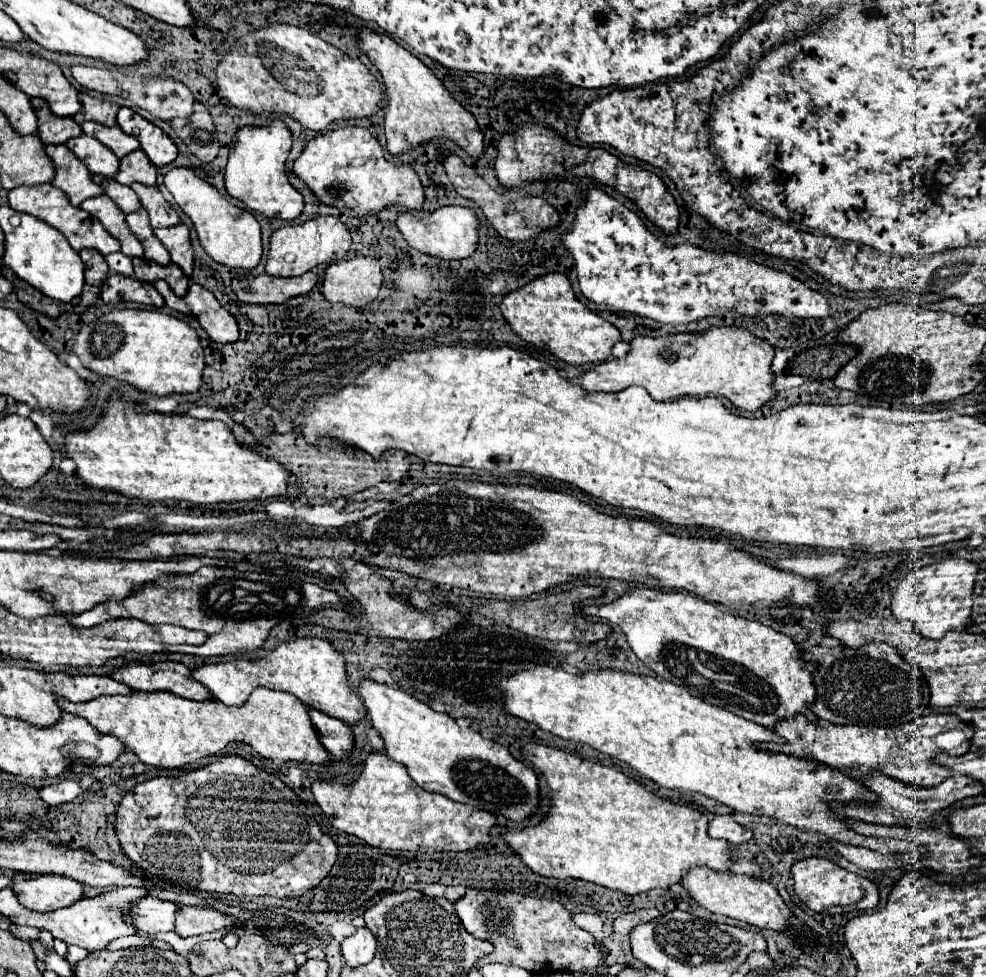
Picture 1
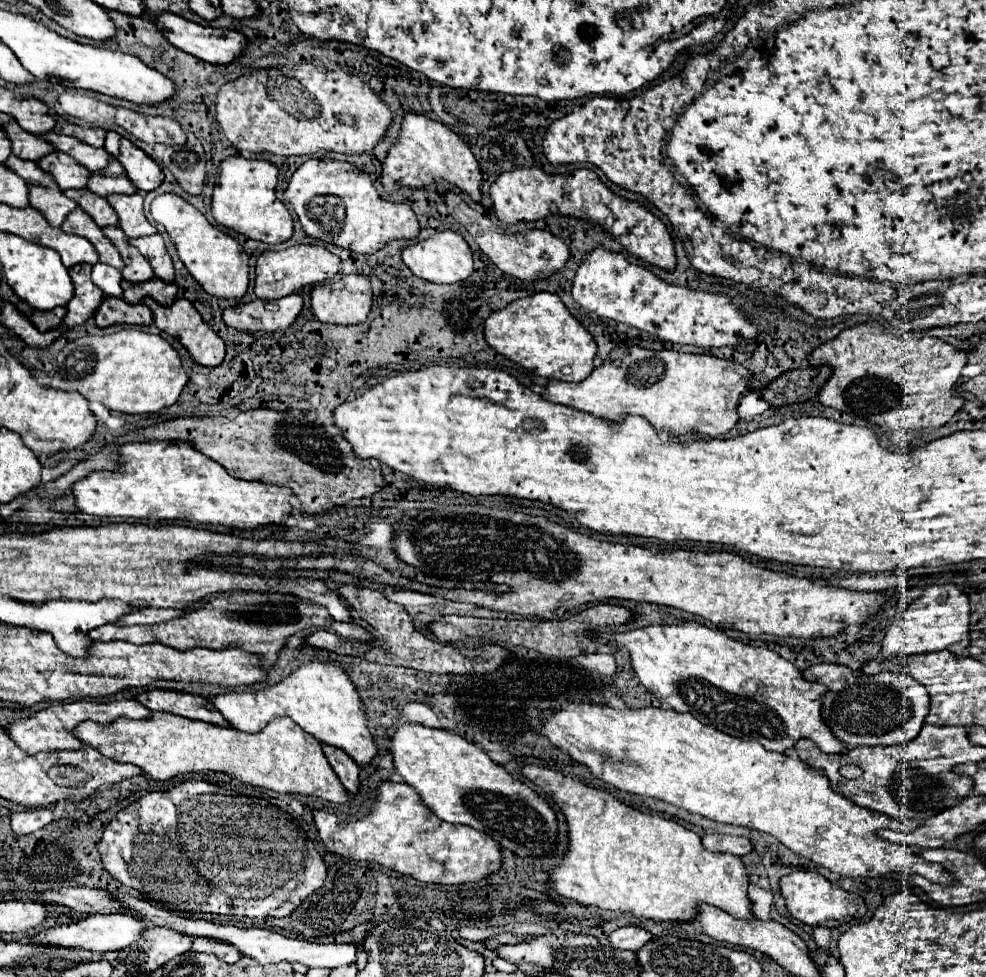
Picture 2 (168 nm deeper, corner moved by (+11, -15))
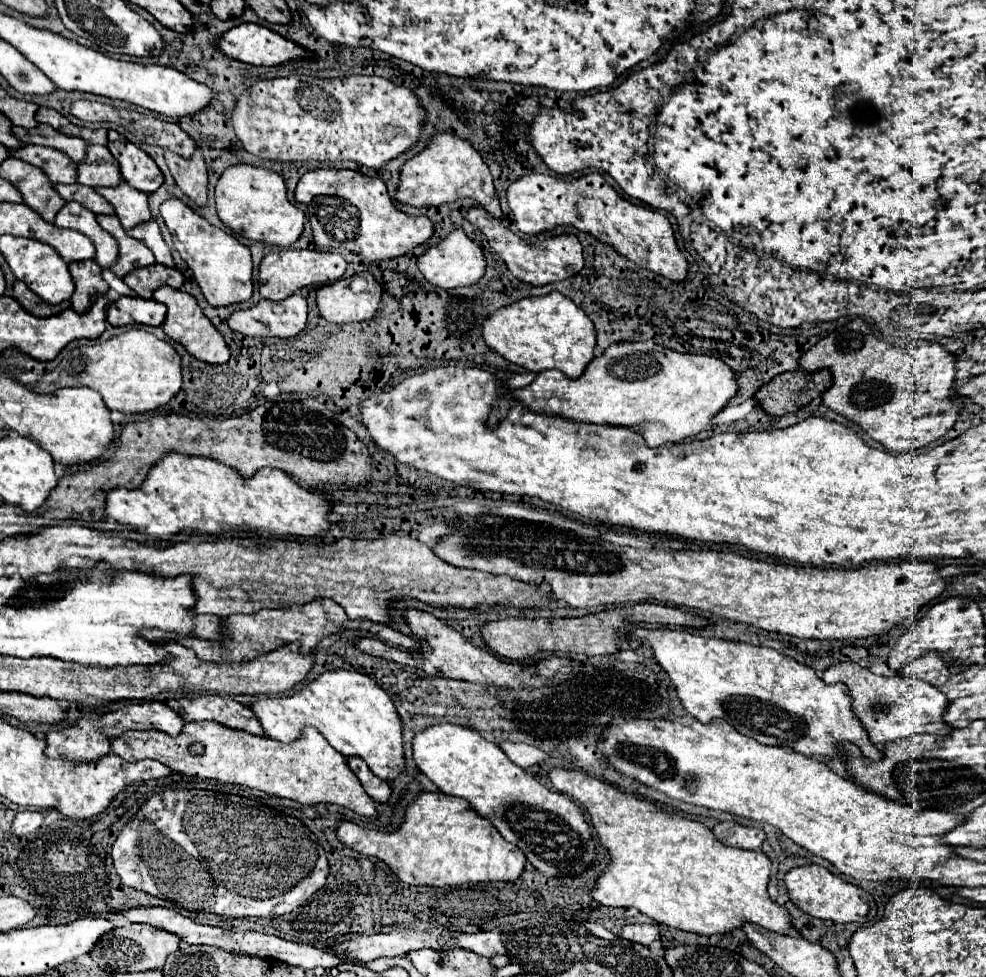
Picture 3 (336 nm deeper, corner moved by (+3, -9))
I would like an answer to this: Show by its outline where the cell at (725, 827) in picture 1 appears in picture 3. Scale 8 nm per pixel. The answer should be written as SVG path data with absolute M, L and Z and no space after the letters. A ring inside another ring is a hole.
M720 822L714 826L712 832L720 842L734 848L746 848L746 850L758 850L766 840L764 830L754 826L742 826L736 822Z

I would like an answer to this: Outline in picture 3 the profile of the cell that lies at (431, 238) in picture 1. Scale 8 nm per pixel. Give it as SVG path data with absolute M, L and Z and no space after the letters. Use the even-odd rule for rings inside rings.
M462 228L450 232L438 246L426 250L424 256L418 258L418 268L422 272L422 276L434 284L436 288L442 290L452 290L452 288L460 288L460 286L474 286L486 270L486 258L482 254L482 248L472 242Z

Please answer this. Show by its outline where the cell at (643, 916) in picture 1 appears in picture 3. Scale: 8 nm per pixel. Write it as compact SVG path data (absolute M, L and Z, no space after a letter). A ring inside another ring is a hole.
M630 924L620 930L620 936L630 942L650 946L654 940L658 940L658 928L654 924Z

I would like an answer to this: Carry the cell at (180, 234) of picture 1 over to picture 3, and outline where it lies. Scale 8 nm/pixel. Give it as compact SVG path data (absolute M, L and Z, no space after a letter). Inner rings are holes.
M152 218L148 222L142 222L140 226L134 226L132 230L126 230L128 236L144 242L158 264L164 264L164 266L174 266L174 260L172 260L172 254L170 254L170 248L166 246L166 242L162 240L162 234L160 234L160 228L158 228L158 222Z

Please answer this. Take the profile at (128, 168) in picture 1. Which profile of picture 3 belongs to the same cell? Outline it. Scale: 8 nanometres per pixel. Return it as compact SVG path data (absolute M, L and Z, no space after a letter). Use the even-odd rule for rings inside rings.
M88 146L84 160L78 164L78 182L86 186L116 186L122 182L120 168L106 146Z

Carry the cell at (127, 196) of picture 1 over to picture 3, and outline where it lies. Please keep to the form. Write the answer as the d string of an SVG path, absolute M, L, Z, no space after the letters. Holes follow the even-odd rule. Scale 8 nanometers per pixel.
M54 184L54 190L66 200L66 202L78 202L84 208L88 208L94 214L114 214L112 206L90 186L82 184Z

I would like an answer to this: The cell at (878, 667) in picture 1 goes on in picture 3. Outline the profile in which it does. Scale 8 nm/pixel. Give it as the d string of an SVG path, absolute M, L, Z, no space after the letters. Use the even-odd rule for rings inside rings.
M842 662L824 670L822 680L828 684L842 682L848 686L850 696L854 698L852 708L868 730L872 744L884 746L886 742L904 740L914 734L946 736L952 732L952 728L942 718L948 708L948 698L938 688L928 682L922 682L920 678L910 678L902 674L894 674L890 678L876 676L864 668L858 670L858 664L854 662Z

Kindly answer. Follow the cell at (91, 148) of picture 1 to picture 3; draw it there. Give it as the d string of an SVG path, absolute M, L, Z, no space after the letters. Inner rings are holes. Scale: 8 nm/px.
M30 144L18 150L10 150L10 156L40 168L52 184L56 182L74 184L76 182L76 164L68 156L64 156L60 150L50 150L44 146Z

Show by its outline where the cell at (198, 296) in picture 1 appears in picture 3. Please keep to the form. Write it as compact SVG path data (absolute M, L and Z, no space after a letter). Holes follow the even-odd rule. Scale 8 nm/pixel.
M162 286L162 288L154 290L154 300L162 302L168 308L166 320L162 324L162 330L164 330L166 336L170 336L174 342L182 344L188 354L192 354L194 358L198 358L206 364L224 364L224 362L228 362L230 350L228 350L222 334L210 324L210 320L202 314L200 306L196 304L196 300L190 294L186 294L182 290L176 290L176 288Z

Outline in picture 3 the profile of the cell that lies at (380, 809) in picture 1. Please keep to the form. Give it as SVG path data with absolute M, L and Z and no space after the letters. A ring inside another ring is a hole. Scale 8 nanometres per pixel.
M430 792L420 794L408 806L406 820L398 828L398 832L378 832L378 830L360 828L352 822L340 822L336 834L338 840L342 840L348 848L382 860L404 884L410 886L458 886L470 882L478 884L478 882L498 882L498 880L514 882L524 872L526 866L524 852L518 846L506 842L488 818L476 814L462 798L454 798L448 794L430 794Z

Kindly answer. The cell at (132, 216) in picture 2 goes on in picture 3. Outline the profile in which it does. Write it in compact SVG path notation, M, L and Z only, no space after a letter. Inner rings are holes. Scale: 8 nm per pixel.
M126 182L118 184L118 186L110 186L110 188L98 186L94 190L112 204L114 214L120 218L120 224L124 226L124 230L134 228L136 224L152 218L152 214L148 210L148 196L144 192L138 192L136 188L128 186Z

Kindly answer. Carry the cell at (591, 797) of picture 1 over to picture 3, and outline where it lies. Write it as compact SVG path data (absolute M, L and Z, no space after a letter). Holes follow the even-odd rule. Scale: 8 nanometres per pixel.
M554 768L548 774L548 778L558 792L574 798L590 812L594 830L598 832L602 846L612 856L610 866L606 868L606 872L600 874L596 882L596 890L590 892L590 896L598 904L616 908L638 908L644 916L660 924L708 936L734 932L736 928L742 928L742 924L746 922L758 924L776 934L788 934L788 930L792 928L792 916L788 914L788 910L772 902L772 898L766 892L772 862L764 852L726 846L720 840L716 840L712 830L708 830L702 822L688 820L678 814L668 814L656 808L652 802L620 792L618 788L584 772Z

